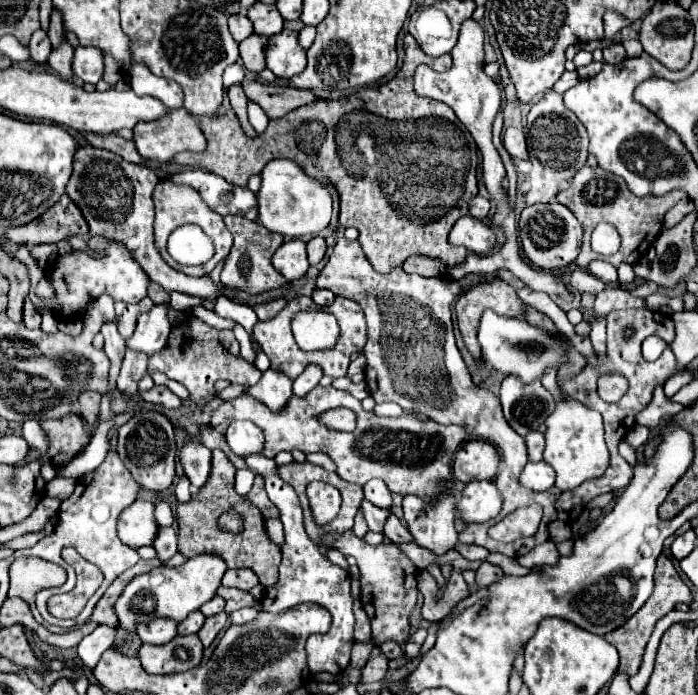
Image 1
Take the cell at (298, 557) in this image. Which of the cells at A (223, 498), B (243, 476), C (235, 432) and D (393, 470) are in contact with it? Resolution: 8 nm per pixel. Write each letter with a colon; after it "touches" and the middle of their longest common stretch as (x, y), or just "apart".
A: touches (277, 570)
B: touches (252, 470)
C: touches (253, 455)
D: touches (267, 456)

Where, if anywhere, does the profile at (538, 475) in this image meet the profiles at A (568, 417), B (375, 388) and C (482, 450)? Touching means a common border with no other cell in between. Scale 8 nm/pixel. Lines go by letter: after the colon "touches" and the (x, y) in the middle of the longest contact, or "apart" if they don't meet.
A: touches (552, 468)
B: touches (529, 488)
C: apart

